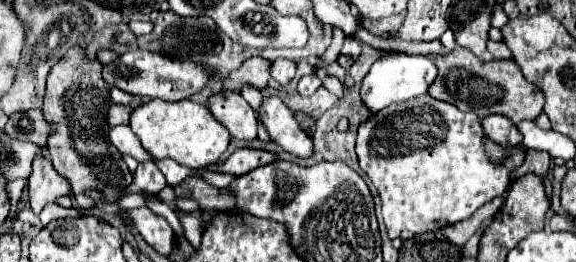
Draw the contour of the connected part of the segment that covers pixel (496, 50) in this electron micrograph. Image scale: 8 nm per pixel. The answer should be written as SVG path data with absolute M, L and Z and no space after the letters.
M490 40L488 42L488 52L494 56L494 58L512 58L510 50L504 46L504 42L494 42Z

